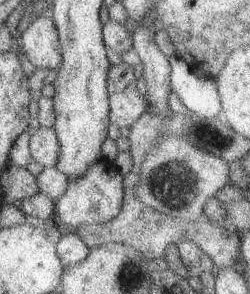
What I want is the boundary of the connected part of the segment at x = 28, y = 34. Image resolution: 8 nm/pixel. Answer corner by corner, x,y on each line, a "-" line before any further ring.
51,16
33,19
21,35
21,50
35,69
53,70
62,63
58,32

